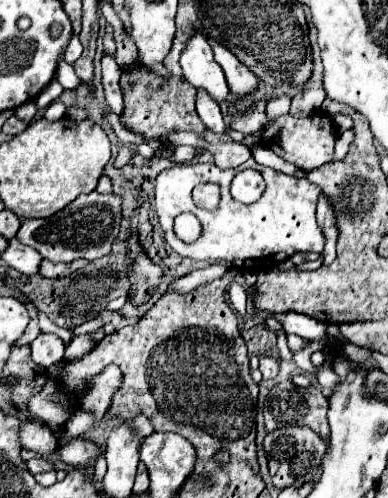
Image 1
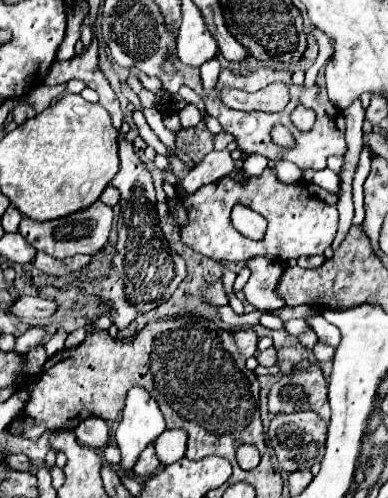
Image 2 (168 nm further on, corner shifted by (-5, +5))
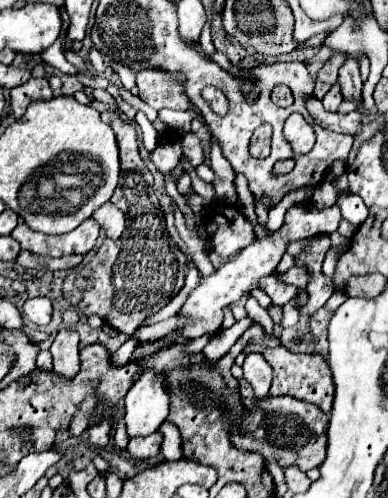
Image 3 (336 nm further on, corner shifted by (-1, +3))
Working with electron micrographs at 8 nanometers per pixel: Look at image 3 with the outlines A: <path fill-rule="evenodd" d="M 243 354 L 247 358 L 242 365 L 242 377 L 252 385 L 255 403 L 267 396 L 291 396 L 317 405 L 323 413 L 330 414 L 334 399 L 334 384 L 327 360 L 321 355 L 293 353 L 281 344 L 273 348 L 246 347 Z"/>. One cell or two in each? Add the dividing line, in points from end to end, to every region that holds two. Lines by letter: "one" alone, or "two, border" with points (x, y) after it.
A: two, border (246, 355), (251, 351), (259, 352), (272, 369), (269, 395)

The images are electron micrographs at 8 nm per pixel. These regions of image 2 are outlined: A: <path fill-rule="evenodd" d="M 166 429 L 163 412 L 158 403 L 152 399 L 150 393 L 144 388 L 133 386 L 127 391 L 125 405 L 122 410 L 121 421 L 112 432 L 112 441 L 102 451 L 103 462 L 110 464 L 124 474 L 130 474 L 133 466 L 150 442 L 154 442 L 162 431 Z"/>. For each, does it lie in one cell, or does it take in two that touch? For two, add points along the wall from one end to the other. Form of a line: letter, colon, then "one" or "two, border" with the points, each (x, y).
A: two, border (112, 441), (119, 450), (118, 467)

